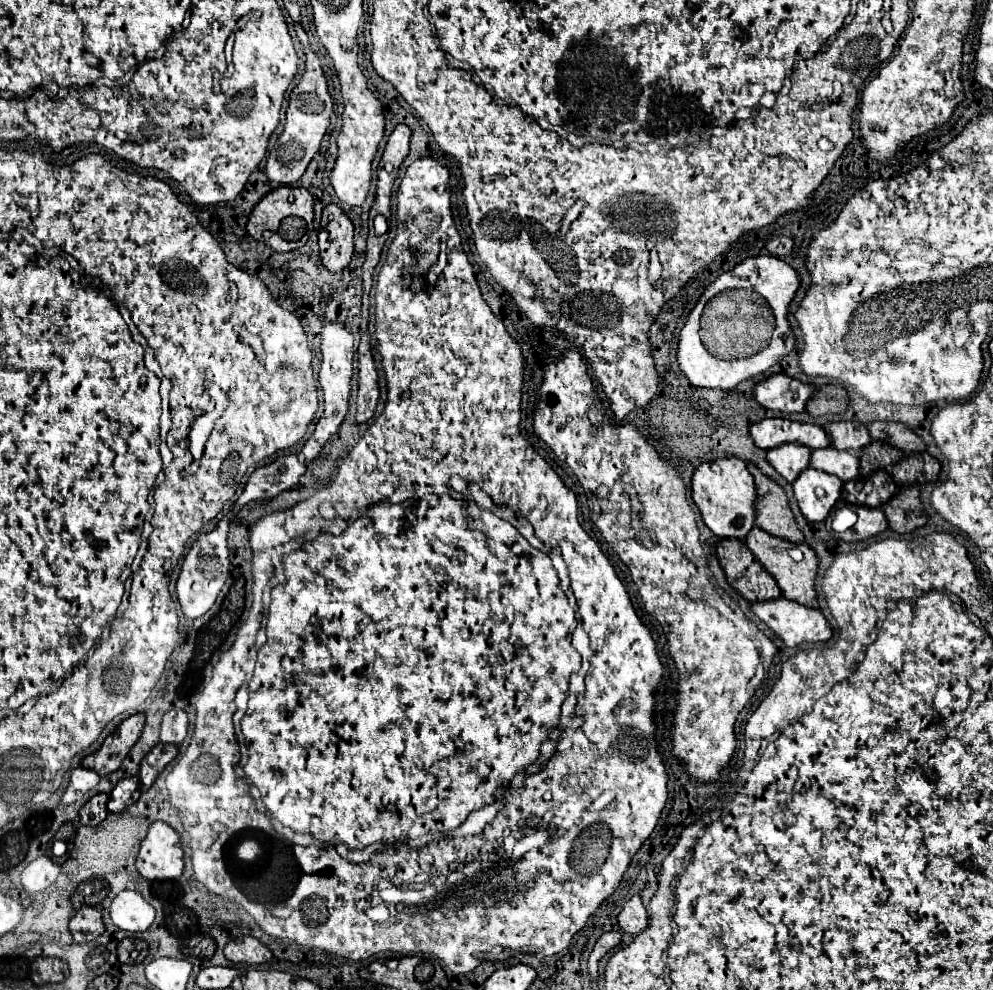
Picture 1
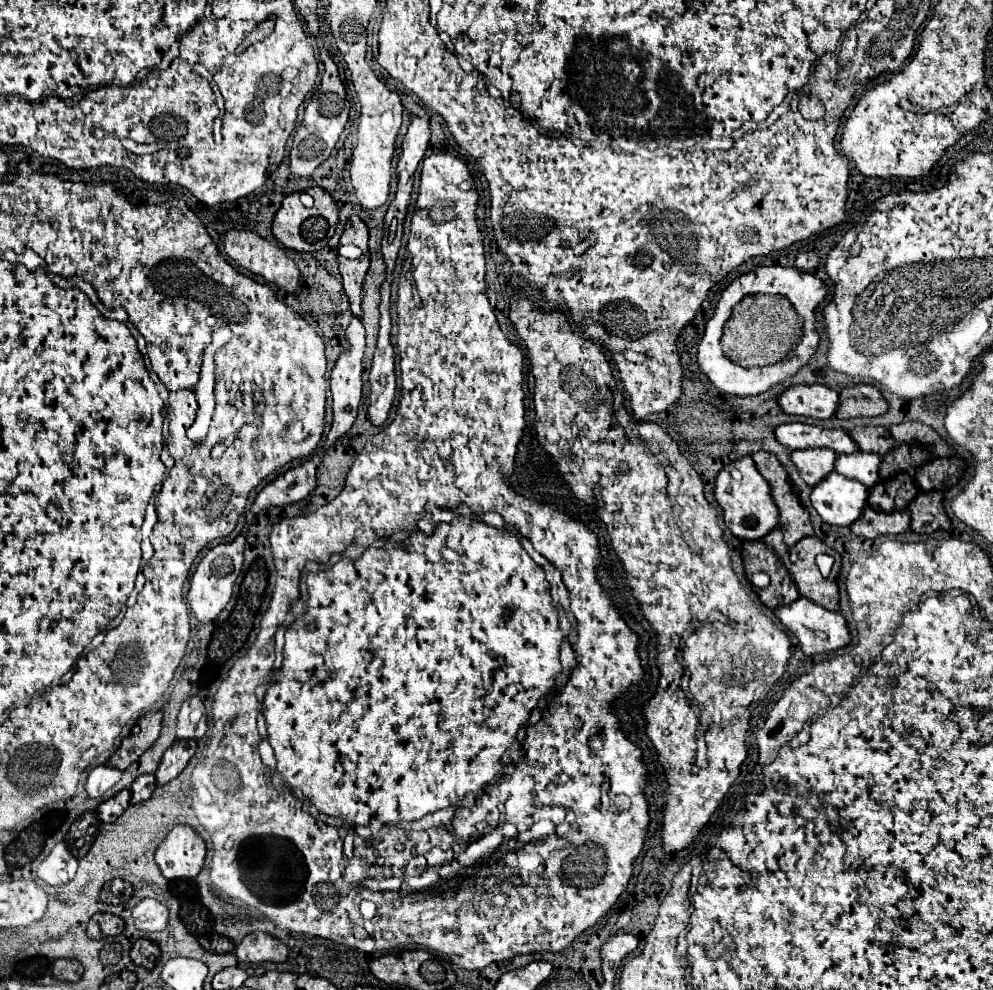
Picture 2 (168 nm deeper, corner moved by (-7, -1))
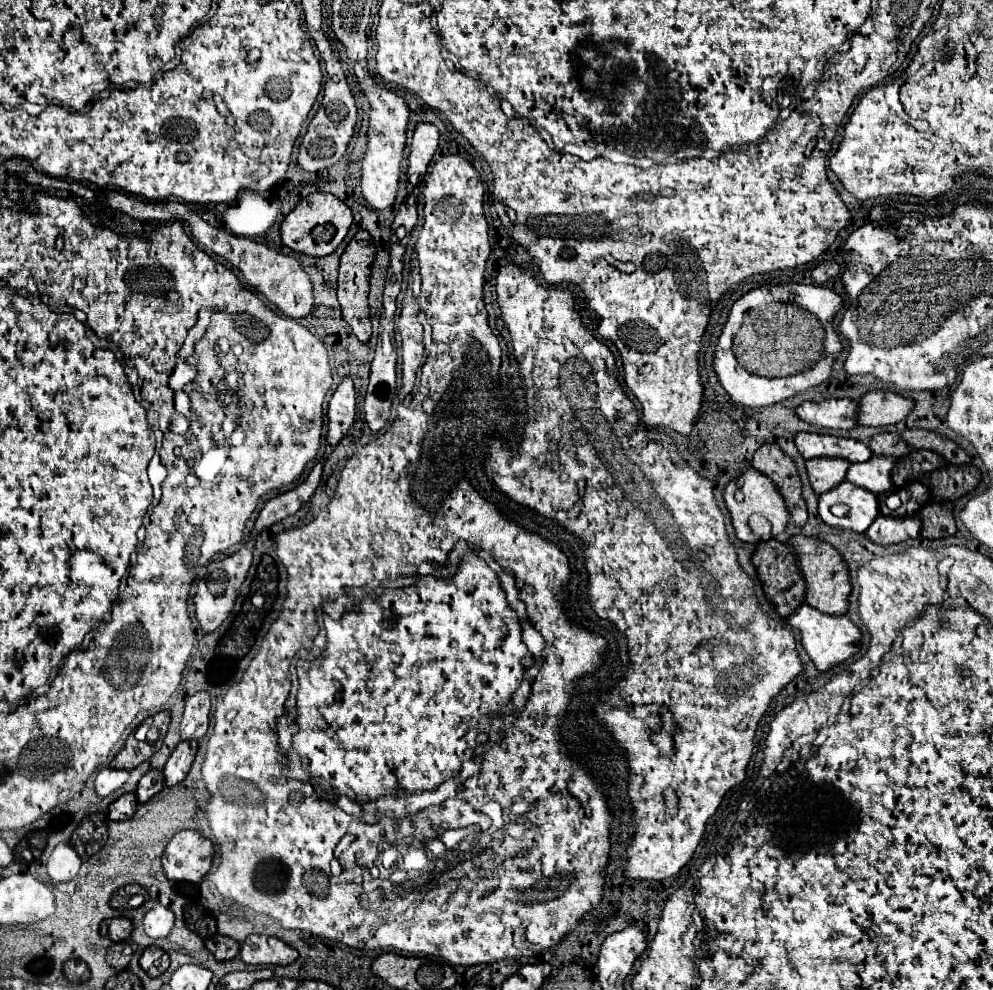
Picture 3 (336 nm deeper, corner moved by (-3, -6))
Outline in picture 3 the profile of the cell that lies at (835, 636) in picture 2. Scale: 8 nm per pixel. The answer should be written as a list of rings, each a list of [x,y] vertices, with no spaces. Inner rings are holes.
[[[803,604],[801,608],[797,608],[787,622],[801,632],[801,642],[805,652],[811,656],[811,660],[815,662],[815,666],[821,672],[831,670],[837,664],[843,664],[845,660],[849,660],[851,656],[855,656],[859,652],[861,646],[861,630],[857,624],[853,624],[847,616],[829,616],[823,614],[815,608],[809,608],[807,604]]]

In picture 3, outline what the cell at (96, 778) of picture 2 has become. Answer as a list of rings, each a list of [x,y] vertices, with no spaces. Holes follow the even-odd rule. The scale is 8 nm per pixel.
[[[101,768],[99,774],[97,774],[97,780],[95,780],[95,788],[97,788],[97,794],[99,796],[109,796],[111,792],[119,790],[129,778],[129,772],[127,770],[115,770],[115,768]]]

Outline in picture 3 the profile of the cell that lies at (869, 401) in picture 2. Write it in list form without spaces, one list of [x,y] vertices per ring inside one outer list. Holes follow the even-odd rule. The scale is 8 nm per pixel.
[[[869,392],[859,402],[859,424],[887,426],[901,422],[915,408],[915,400],[895,392]]]

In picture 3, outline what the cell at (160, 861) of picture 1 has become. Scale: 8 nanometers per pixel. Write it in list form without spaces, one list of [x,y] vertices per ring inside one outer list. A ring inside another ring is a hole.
[[[197,830],[177,832],[163,852],[163,870],[169,880],[201,882],[213,862],[213,842]]]

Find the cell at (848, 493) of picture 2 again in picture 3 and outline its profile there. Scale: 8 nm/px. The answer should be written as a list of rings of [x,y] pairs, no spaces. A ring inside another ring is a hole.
[[[845,480],[833,490],[819,496],[819,516],[829,526],[865,532],[869,524],[873,524],[873,520],[879,516],[879,500],[873,492]],[[835,504],[847,504],[851,508],[849,516],[847,518],[833,516],[831,506]]]

